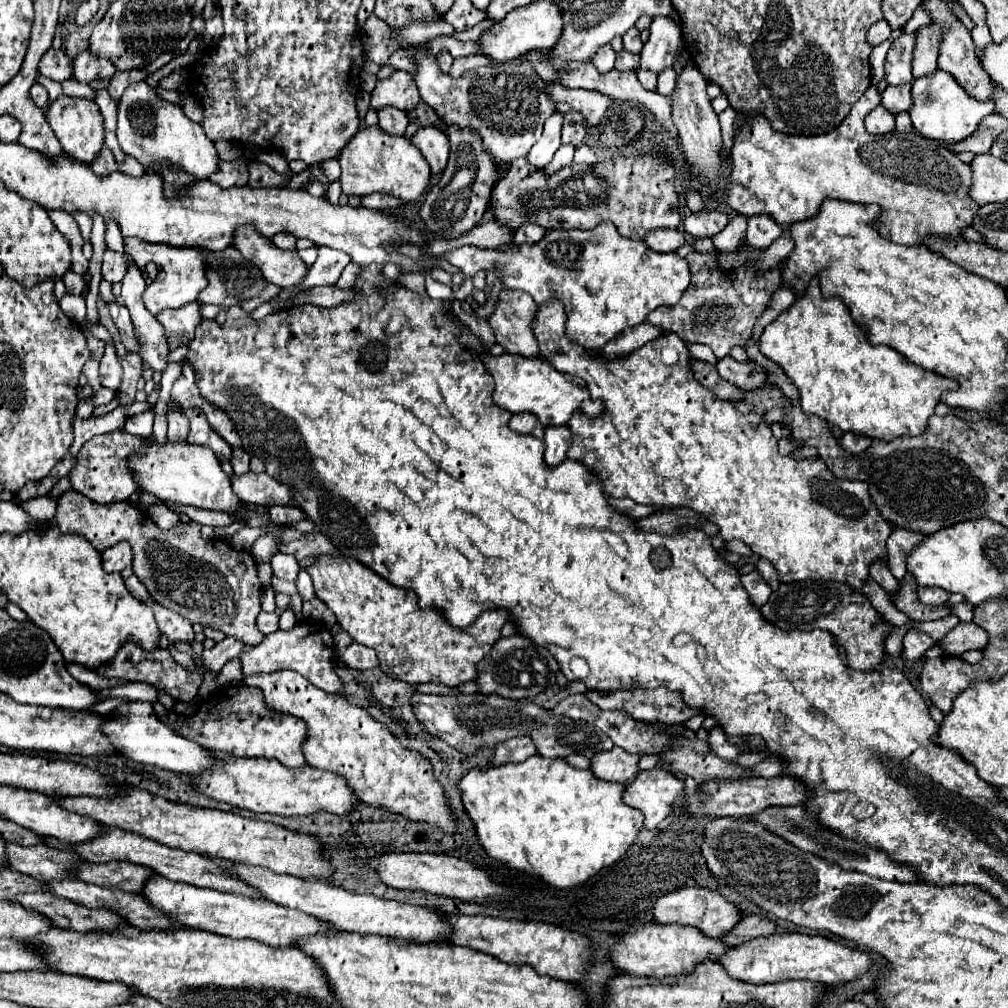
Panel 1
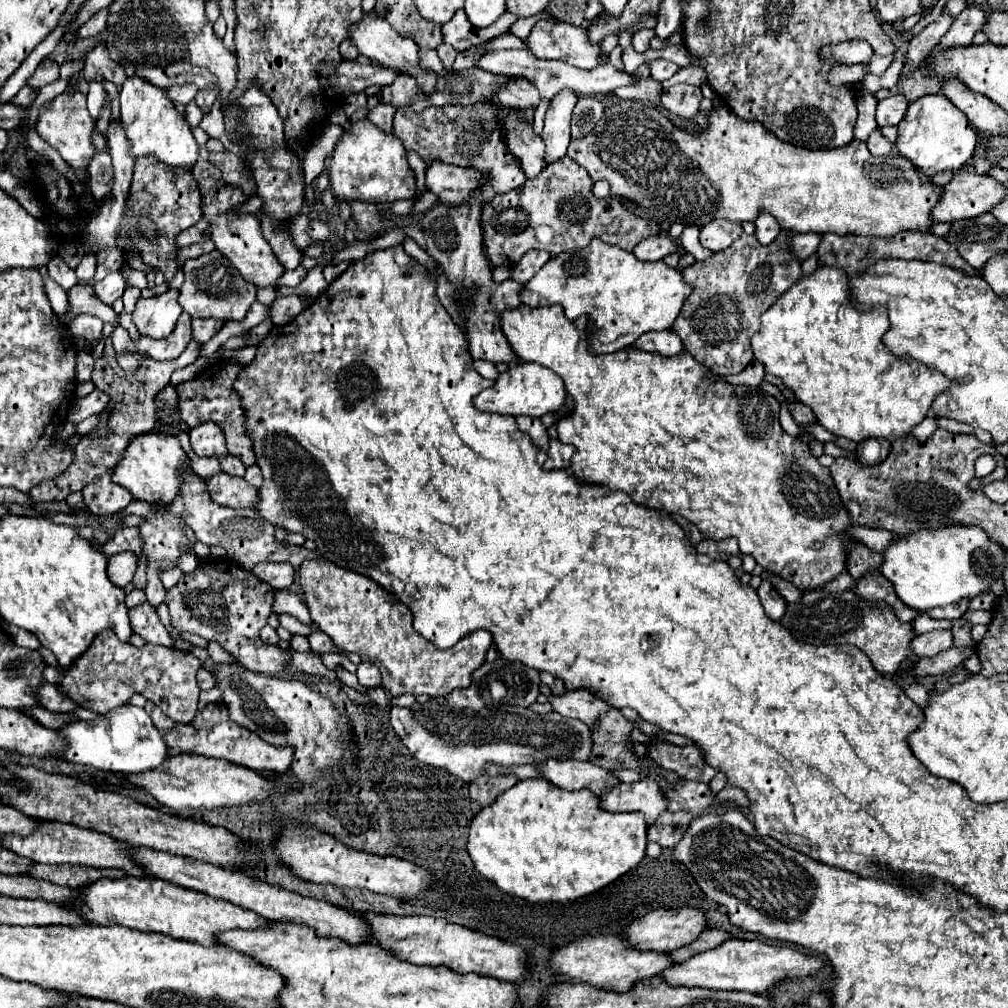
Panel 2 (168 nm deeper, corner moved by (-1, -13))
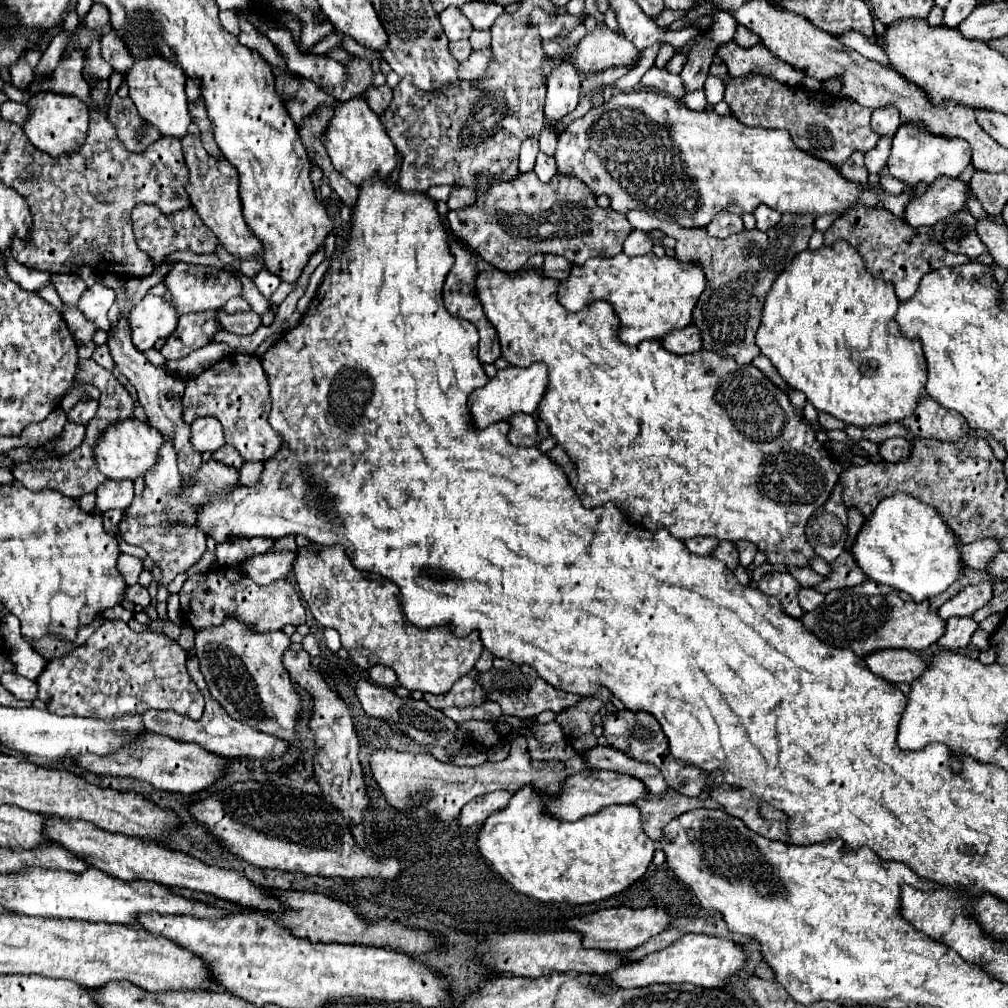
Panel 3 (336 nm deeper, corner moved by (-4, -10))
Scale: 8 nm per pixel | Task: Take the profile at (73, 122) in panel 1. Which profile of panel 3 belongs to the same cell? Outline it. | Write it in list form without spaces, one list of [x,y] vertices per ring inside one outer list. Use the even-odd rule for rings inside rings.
[[[38,92],[28,102],[28,120],[22,126],[26,138],[42,152],[50,156],[60,156],[82,144],[88,130],[88,108],[80,98],[62,96],[54,92]]]

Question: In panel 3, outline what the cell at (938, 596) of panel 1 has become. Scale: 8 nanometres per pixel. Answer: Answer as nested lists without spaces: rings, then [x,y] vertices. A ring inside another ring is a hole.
[[[980,582],[980,584],[964,588],[958,596],[944,602],[938,608],[938,614],[946,620],[952,618],[952,616],[972,616],[976,610],[986,606],[992,600],[992,596],[994,596],[992,594],[992,584],[990,582]]]

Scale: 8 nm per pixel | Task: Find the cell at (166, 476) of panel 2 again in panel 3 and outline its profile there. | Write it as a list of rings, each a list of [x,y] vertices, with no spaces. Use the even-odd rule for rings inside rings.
[[[136,418],[110,424],[100,434],[102,436],[98,436],[98,442],[94,444],[94,462],[98,470],[112,480],[122,480],[122,478],[136,480],[138,474],[148,472],[148,468],[158,458],[158,448],[162,444],[162,434],[154,426],[140,422]]]

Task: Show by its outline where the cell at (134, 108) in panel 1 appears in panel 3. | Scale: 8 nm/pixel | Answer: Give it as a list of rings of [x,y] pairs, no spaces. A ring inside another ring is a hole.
[[[152,56],[148,60],[136,60],[134,66],[126,72],[126,84],[130,88],[130,98],[138,108],[138,114],[154,124],[162,136],[186,136],[188,126],[190,126],[190,114],[188,114],[188,100],[186,100],[186,92],[184,92],[184,84],[186,84],[186,74],[184,70],[176,64],[170,62],[162,56]]]

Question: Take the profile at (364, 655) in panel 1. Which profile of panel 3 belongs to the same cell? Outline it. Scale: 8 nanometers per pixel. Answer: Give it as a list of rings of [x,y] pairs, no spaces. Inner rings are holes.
[[[372,666],[368,670],[368,674],[370,674],[370,680],[376,682],[376,684],[380,684],[380,686],[386,686],[386,688],[398,686],[396,672],[392,668],[388,668],[388,666]]]

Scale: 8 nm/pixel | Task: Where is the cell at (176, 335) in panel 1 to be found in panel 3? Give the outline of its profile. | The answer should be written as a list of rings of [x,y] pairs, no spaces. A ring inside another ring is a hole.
[[[220,312],[218,314],[218,322],[222,324],[222,328],[226,328],[228,332],[234,332],[234,334],[252,334],[258,326],[260,326],[260,316],[256,312],[238,312],[238,314],[226,314],[226,312]]]

